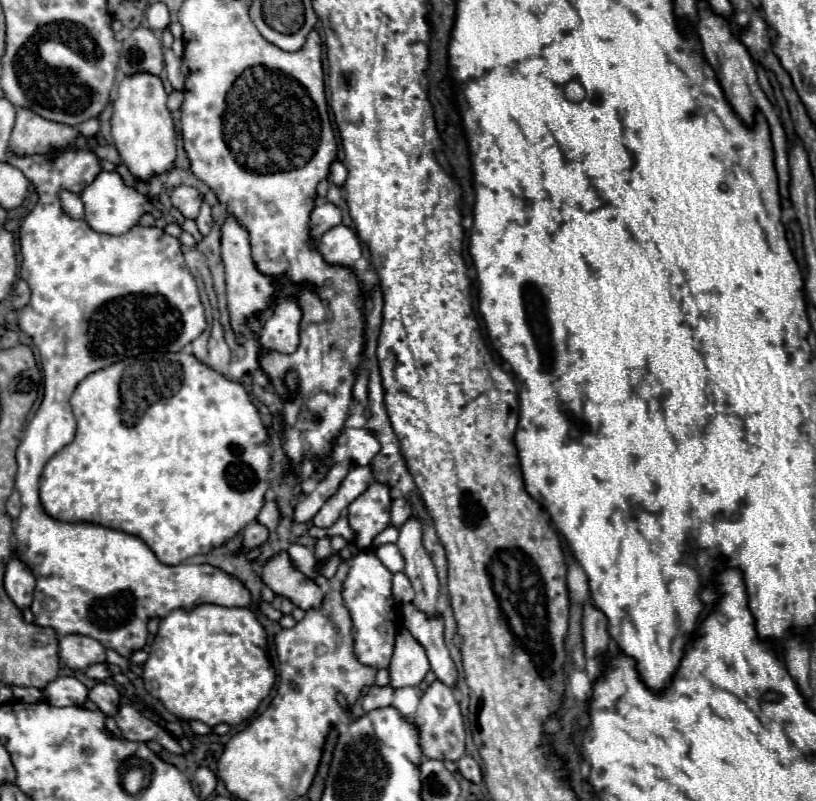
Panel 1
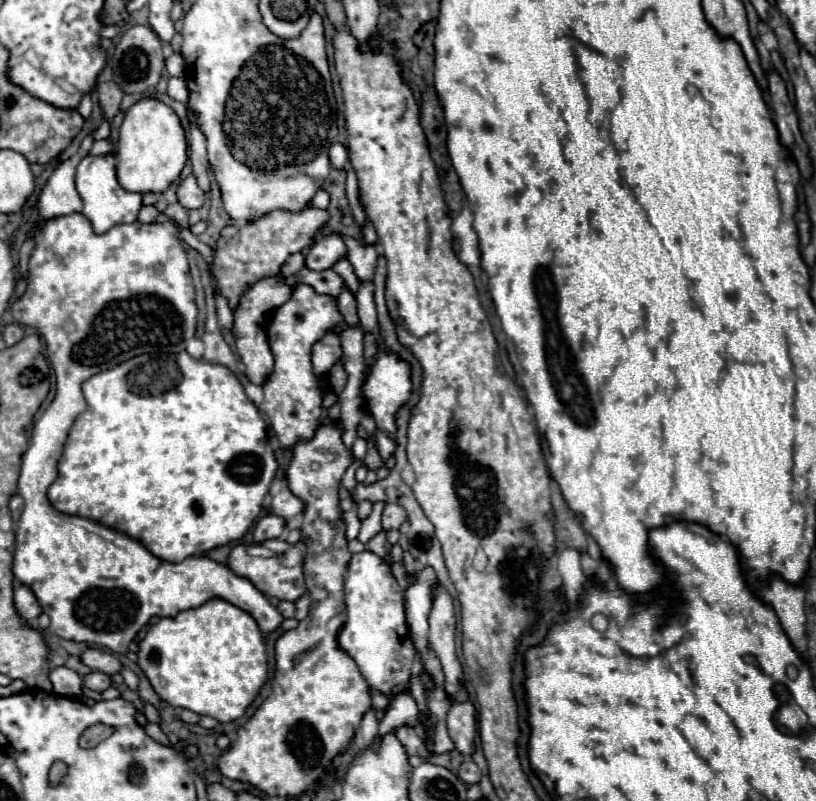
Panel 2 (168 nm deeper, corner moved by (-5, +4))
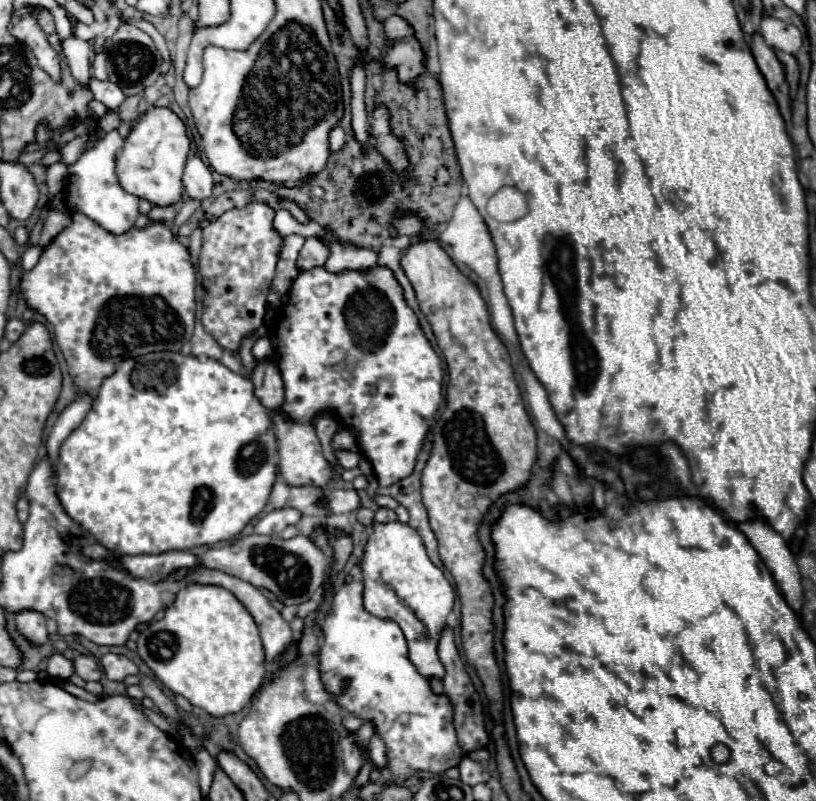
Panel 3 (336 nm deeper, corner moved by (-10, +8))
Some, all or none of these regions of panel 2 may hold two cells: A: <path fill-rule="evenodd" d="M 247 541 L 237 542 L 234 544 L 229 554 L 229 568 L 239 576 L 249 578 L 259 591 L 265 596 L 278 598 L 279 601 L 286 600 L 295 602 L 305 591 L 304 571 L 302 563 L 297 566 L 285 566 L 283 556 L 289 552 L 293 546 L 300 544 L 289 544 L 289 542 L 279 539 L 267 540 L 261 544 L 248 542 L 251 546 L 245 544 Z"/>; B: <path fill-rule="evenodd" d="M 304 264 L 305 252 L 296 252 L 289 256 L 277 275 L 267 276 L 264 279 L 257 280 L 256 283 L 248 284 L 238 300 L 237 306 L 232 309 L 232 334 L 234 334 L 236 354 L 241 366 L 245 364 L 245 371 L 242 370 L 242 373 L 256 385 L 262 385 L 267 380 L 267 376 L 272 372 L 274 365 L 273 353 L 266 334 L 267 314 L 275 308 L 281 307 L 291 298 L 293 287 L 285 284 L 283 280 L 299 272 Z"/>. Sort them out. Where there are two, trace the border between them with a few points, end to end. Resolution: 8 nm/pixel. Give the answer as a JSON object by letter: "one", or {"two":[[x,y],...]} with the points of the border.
{"A":"one","B":"one"}

